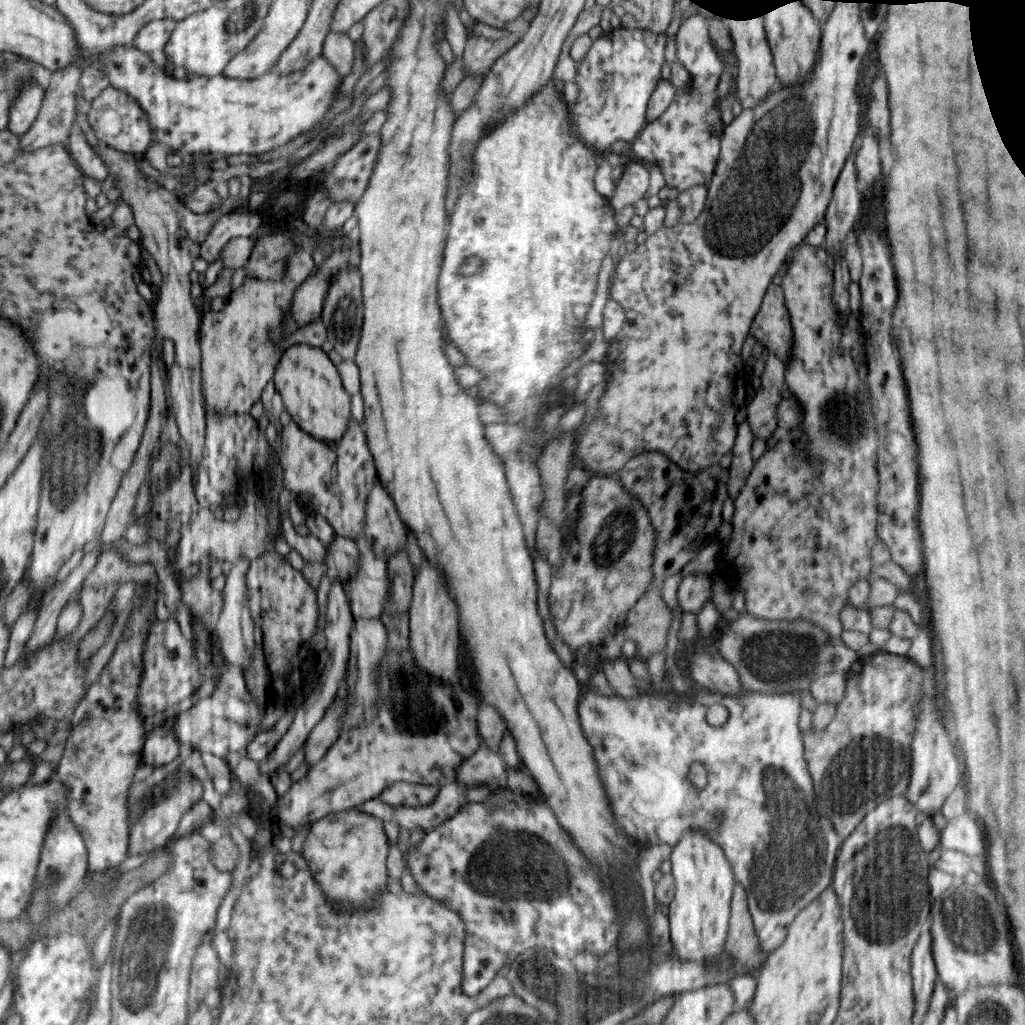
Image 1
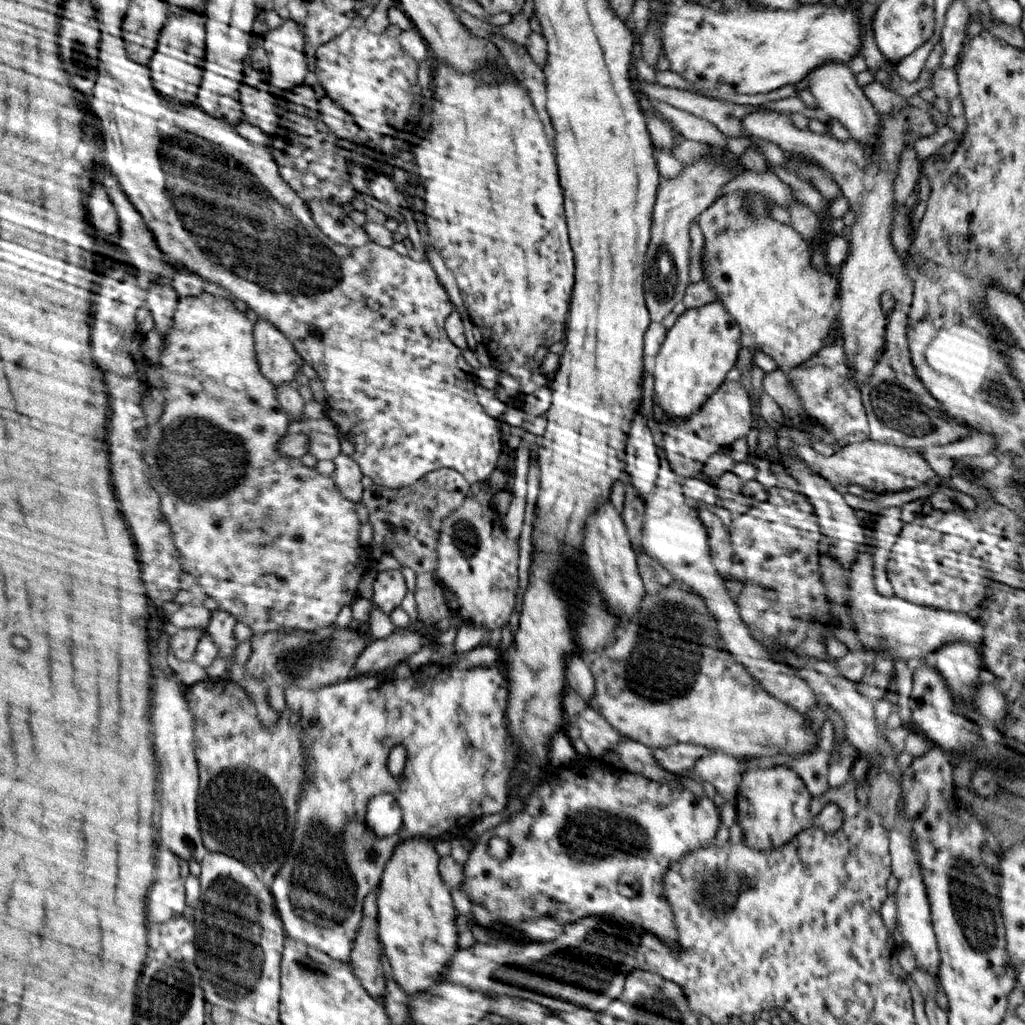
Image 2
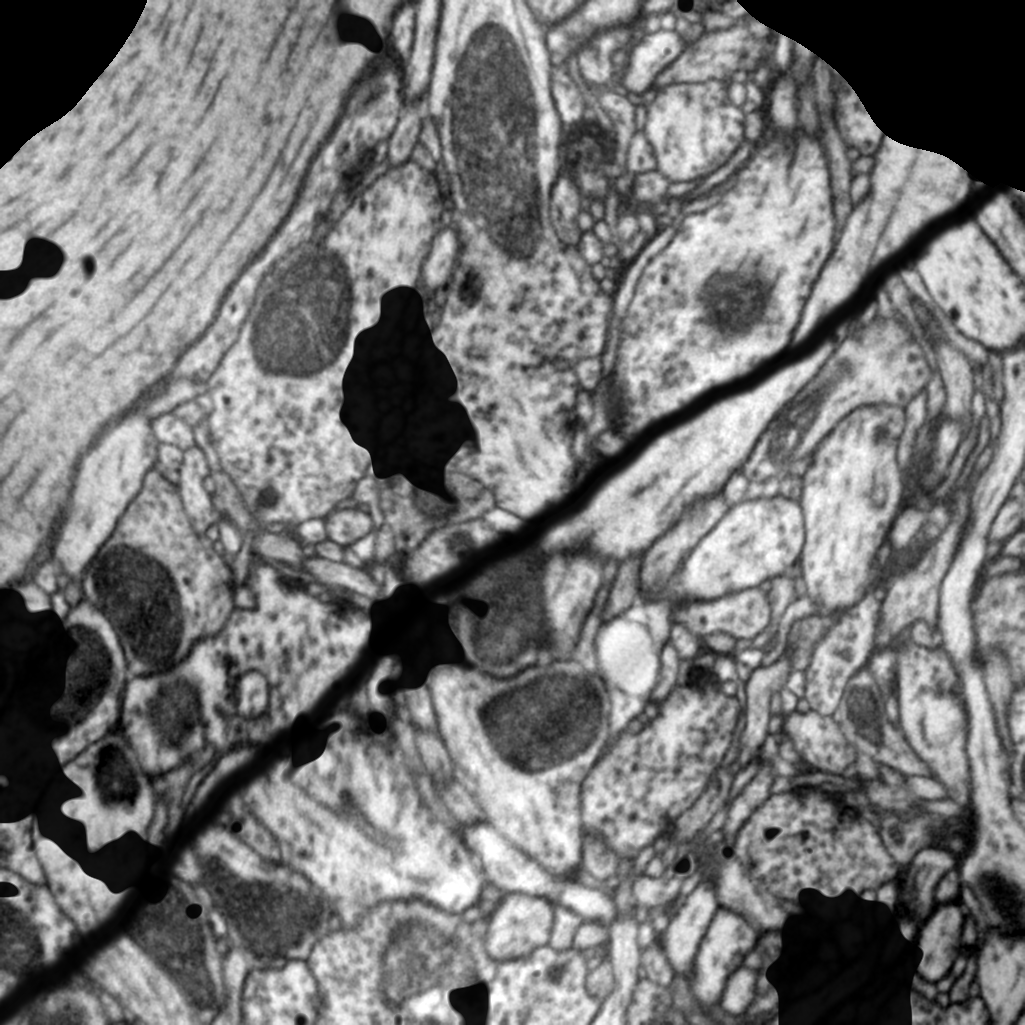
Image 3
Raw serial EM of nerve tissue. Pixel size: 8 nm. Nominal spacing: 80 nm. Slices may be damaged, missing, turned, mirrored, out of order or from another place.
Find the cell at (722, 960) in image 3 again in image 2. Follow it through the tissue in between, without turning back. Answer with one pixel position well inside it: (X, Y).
(958, 663)

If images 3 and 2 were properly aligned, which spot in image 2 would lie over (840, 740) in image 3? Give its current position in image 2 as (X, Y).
(897, 447)

